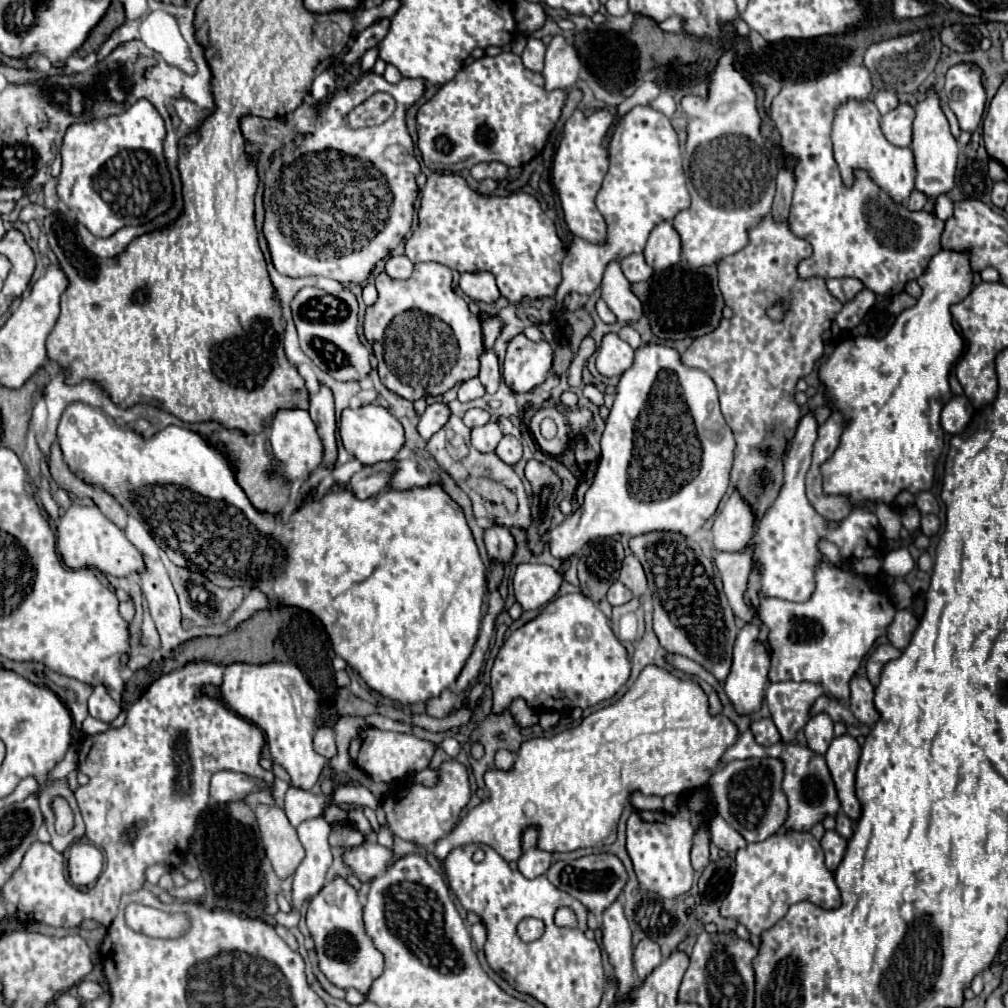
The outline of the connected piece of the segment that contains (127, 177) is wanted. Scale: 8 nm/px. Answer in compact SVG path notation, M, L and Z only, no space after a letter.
M138 100L126 112L116 114L116 116L110 116L110 118L104 118L104 120L96 120L96 122L90 122L90 124L74 124L74 126L70 126L66 136L64 136L64 144L62 144L62 172L60 172L60 178L58 178L58 198L78 216L78 222L82 222L94 236L102 236L102 238L114 234L122 226L144 224L144 222L156 218L158 214L166 212L170 208L170 204L172 204L172 182L170 182L170 174L168 174L166 160L164 160L164 154L162 154L164 136L166 136L164 122L162 122L160 114L156 112L156 108L148 100Z

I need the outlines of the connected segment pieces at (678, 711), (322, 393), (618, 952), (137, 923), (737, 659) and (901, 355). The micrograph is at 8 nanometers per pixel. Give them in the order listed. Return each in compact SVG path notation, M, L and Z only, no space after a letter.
M646 666L638 680L630 686L630 690L614 704L602 708L602 710L596 710L592 712L590 716L586 716L582 720L580 726L572 728L572 730L564 730L552 738L534 738L534 740L528 740L522 744L520 752L518 752L518 760L514 764L514 770L510 772L500 772L500 770L490 770L486 772L484 780L486 780L486 786L488 786L488 792L490 796L476 808L472 808L466 818L462 818L458 822L458 826L442 840L436 842L434 846L434 856L436 858L446 858L446 854L450 850L454 850L456 846L464 846L464 844L486 844L490 848L494 848L506 862L512 862L512 860L518 860L520 854L522 854L522 846L520 846L520 836L524 832L526 826L530 824L536 824L540 828L540 836L538 836L538 848L546 850L546 852L572 852L572 850L578 850L578 848L602 848L602 846L608 846L616 840L616 826L618 826L618 820L620 820L620 814L622 814L622 808L628 804L628 796L632 790L638 790L642 794L654 794L654 796L668 796L668 794L682 794L686 790L692 790L696 786L706 786L710 776L718 770L718 760L722 760L726 748L730 748L734 742L738 740L738 728L736 724L724 716L722 712L720 714L710 714L710 706L708 706L708 696L706 692L700 688L698 682L694 680L682 680L678 676L674 676L672 672L668 672L666 668L660 668L660 666Z
M320 384L316 394L310 394L310 408L308 408L308 412L310 412L310 418L314 420L314 424L318 428L318 434L322 438L326 464L334 464L336 462L334 400L332 400L332 392L324 384Z
M616 900L602 914L602 940L614 966L618 980L618 998L634 988L632 978L632 932L622 912L622 902Z
M128 904L126 924L136 932L154 938L176 938L188 928L188 918L184 914L166 914L142 904Z
M746 622L736 636L734 644L734 656L732 656L732 668L724 682L724 690L738 710L738 714L750 714L760 708L766 684L768 684L768 666L770 666L770 654L764 642L760 642L760 626L756 622Z
M940 250L930 260L926 274L918 278L922 296L912 308L904 310L896 318L890 332L882 340L866 336L844 340L820 368L820 380L826 384L830 400L842 410L844 418L848 420L838 450L832 454L830 460L822 464L826 494L848 494L854 504L860 500L892 504L900 490L908 490L912 494L930 490L934 480L934 462L944 446L940 412L942 406L952 398L948 374L952 362L958 360L964 348L964 340L952 324L948 306L964 300L970 294L972 280L974 272L970 268L970 252Z

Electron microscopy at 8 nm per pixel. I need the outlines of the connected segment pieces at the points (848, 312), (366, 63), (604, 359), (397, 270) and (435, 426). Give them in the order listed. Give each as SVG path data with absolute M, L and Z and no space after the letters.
M862 290L862 292L858 292L858 296L852 300L852 302L848 302L848 304L844 304L844 308L838 312L838 316L836 316L836 324L842 328L842 330L852 330L854 326L858 326L860 324L860 320L866 316L866 312L874 306L874 302L876 302L876 296L874 296L874 292L872 290Z
M378 46L367 50L364 56L360 59L361 69L364 72L372 70L378 57L379 57Z
M606 334L598 352L596 352L596 368L602 376L622 376L634 360L634 350L620 340L616 334Z
M390 256L386 262L386 274L396 280L408 280L414 264L406 256Z
M434 402L426 408L426 412L420 416L420 424L418 424L418 432L424 440L430 440L432 434L436 434L450 418L450 408L444 402Z

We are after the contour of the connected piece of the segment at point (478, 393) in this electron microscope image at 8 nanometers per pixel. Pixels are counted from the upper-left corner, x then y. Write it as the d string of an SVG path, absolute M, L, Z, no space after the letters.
M478 377L471 378L466 382L461 383L458 389L458 400L468 402L470 400L480 398L485 394L485 389L482 386Z

